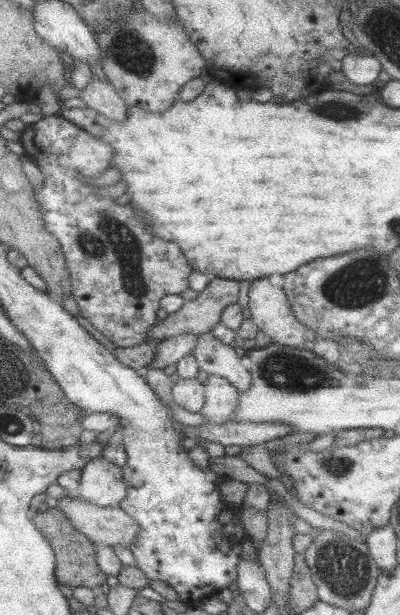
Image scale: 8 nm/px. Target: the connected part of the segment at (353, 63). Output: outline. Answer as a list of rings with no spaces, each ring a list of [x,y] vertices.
[[[346,54],[340,60],[340,71],[351,84],[378,84],[378,74],[382,70],[380,62],[374,56]]]

